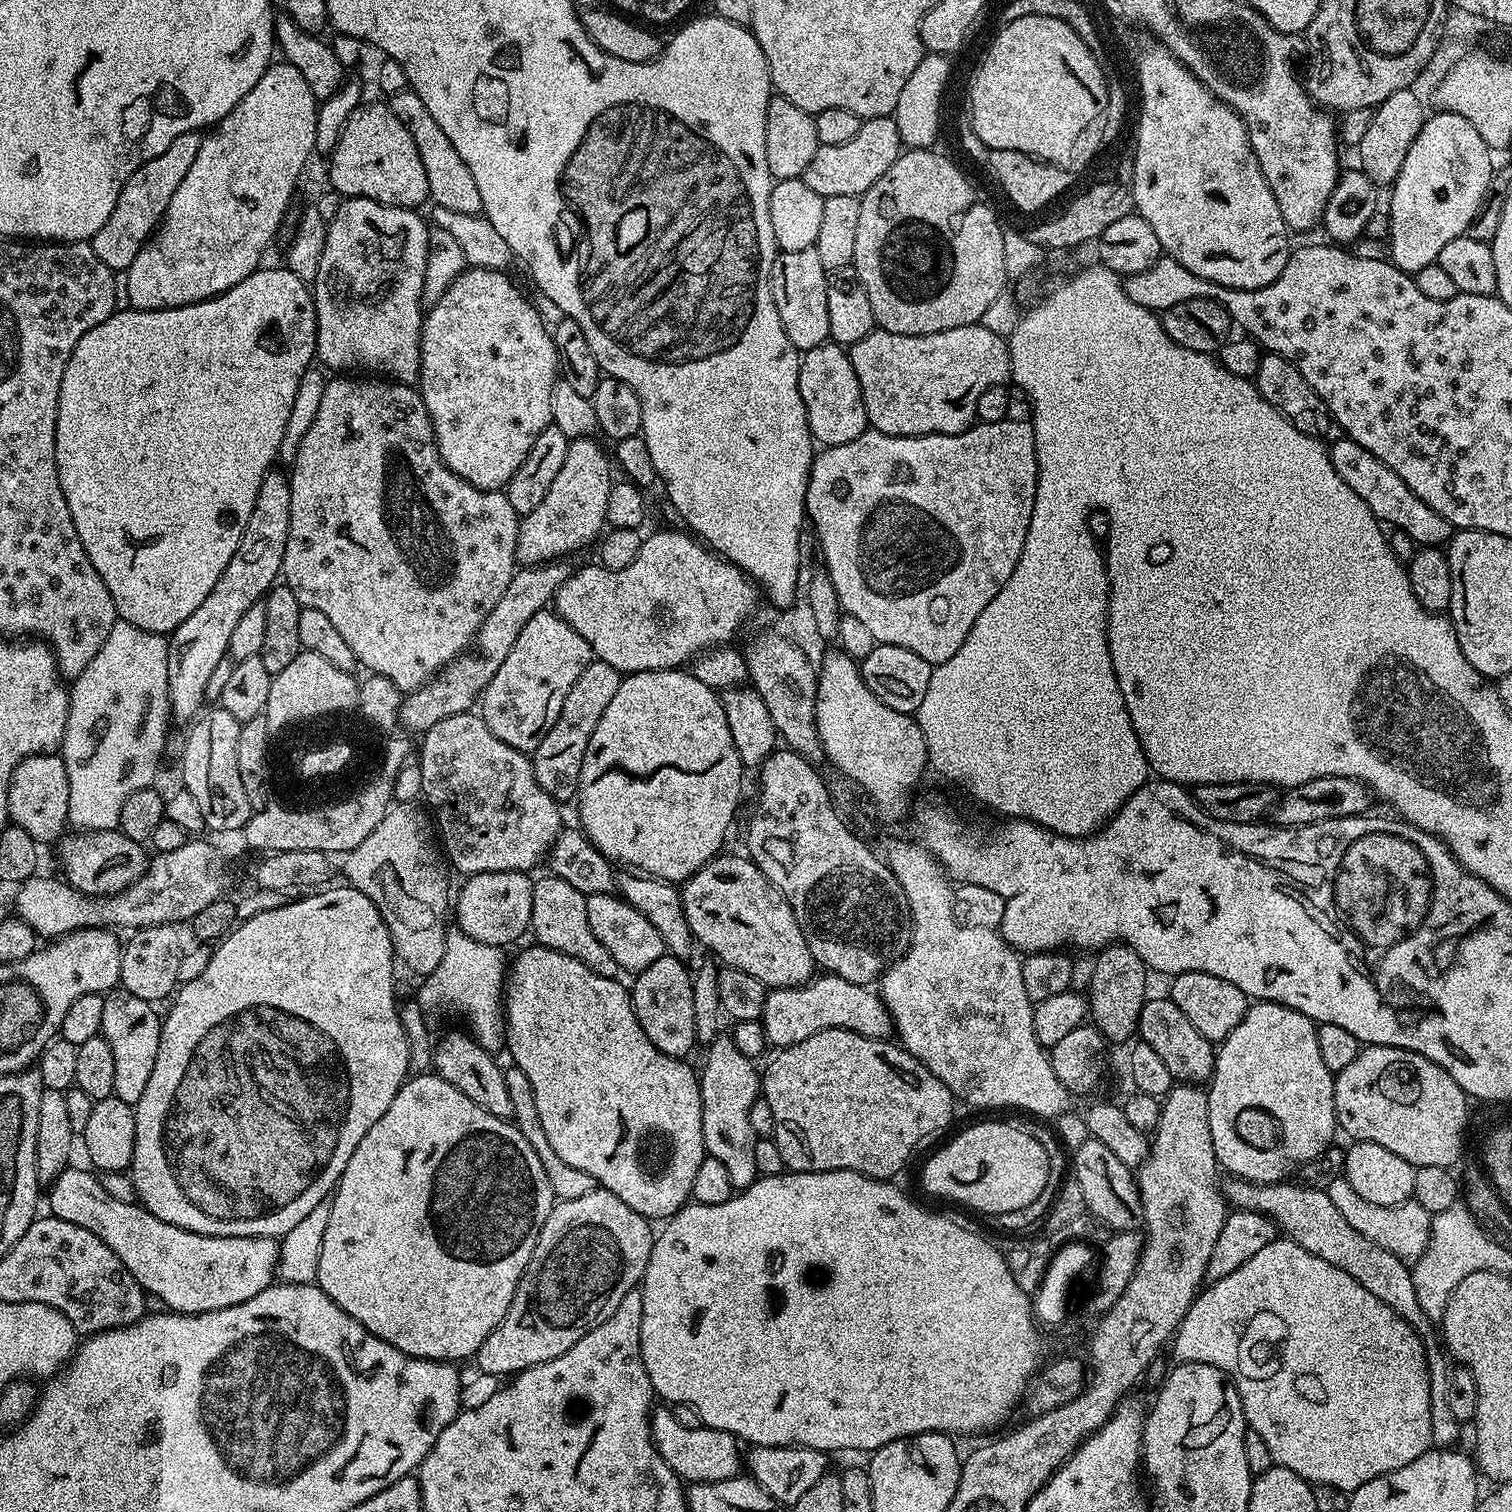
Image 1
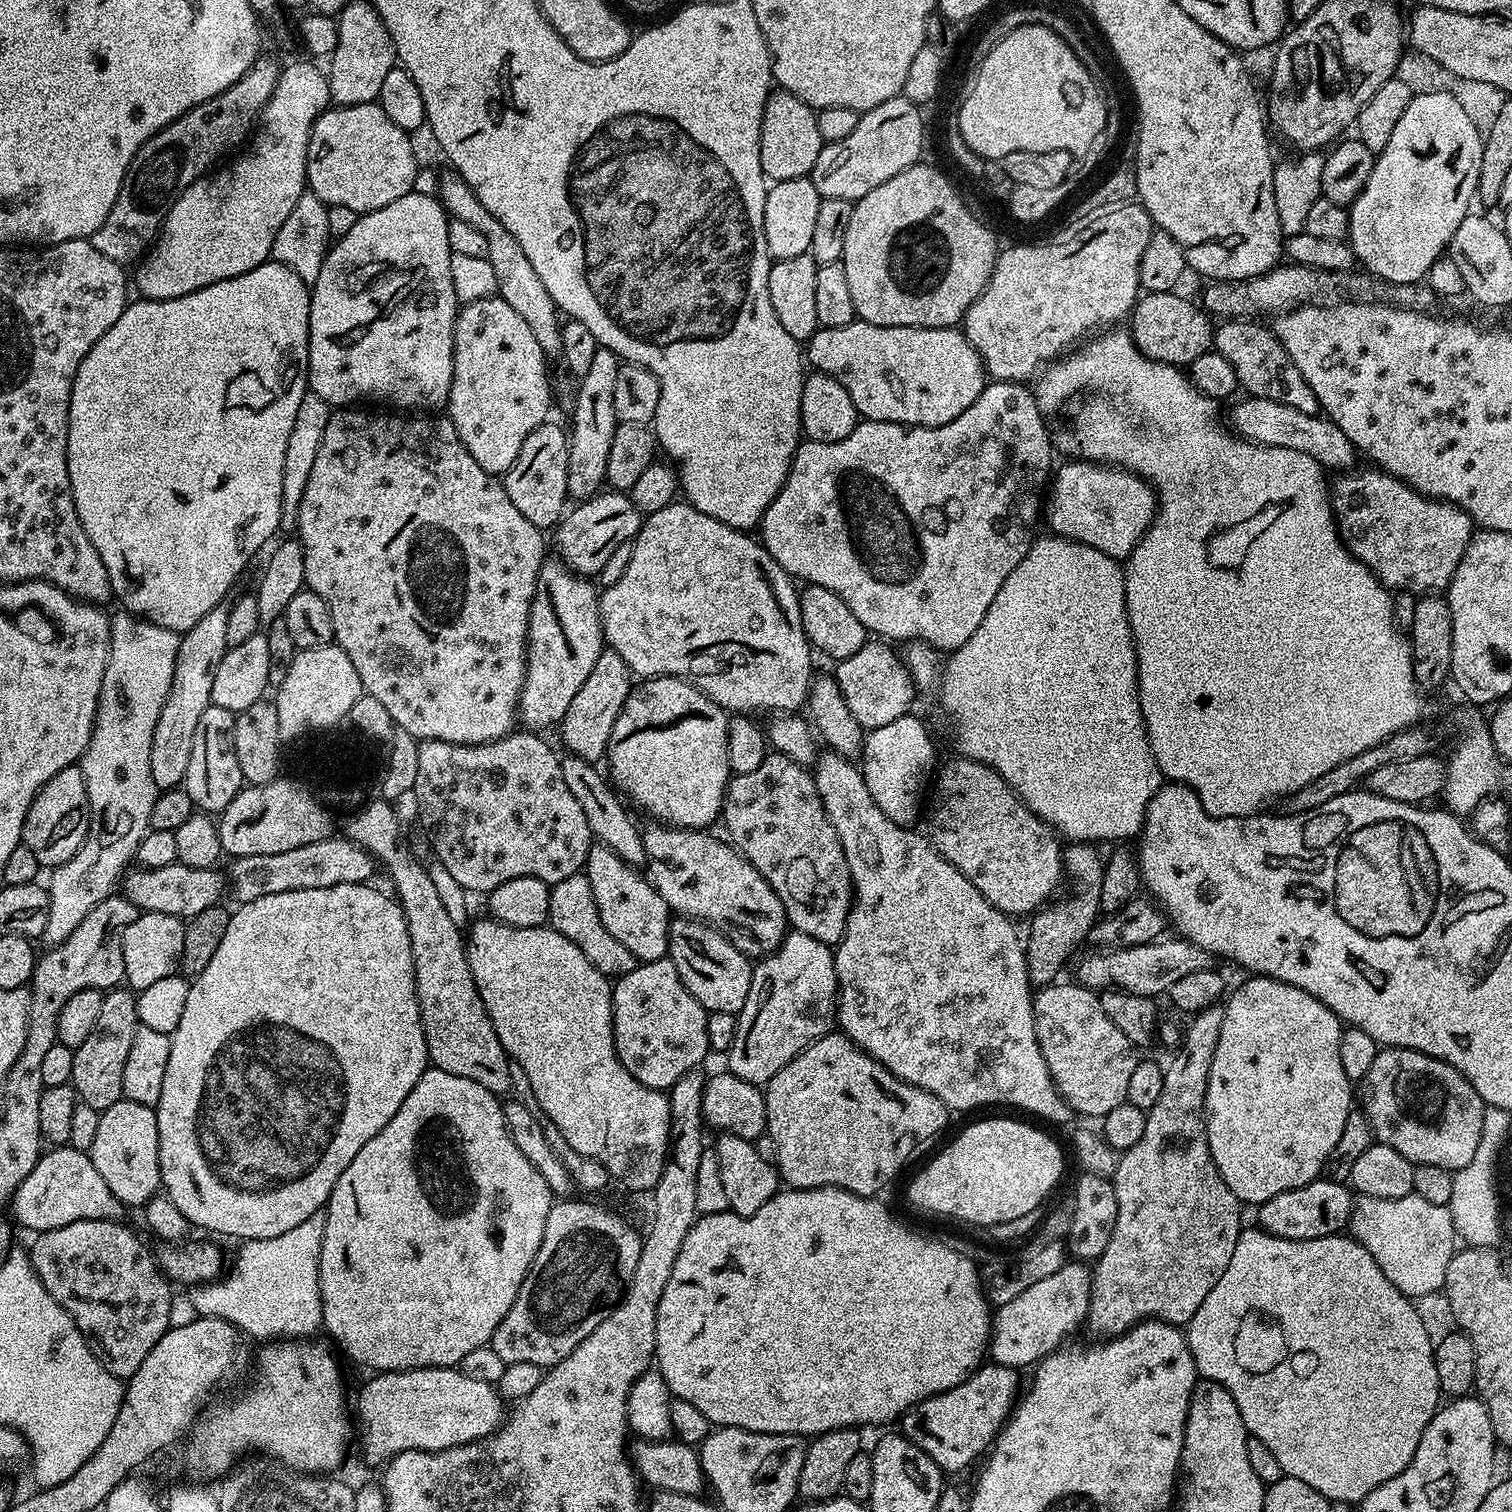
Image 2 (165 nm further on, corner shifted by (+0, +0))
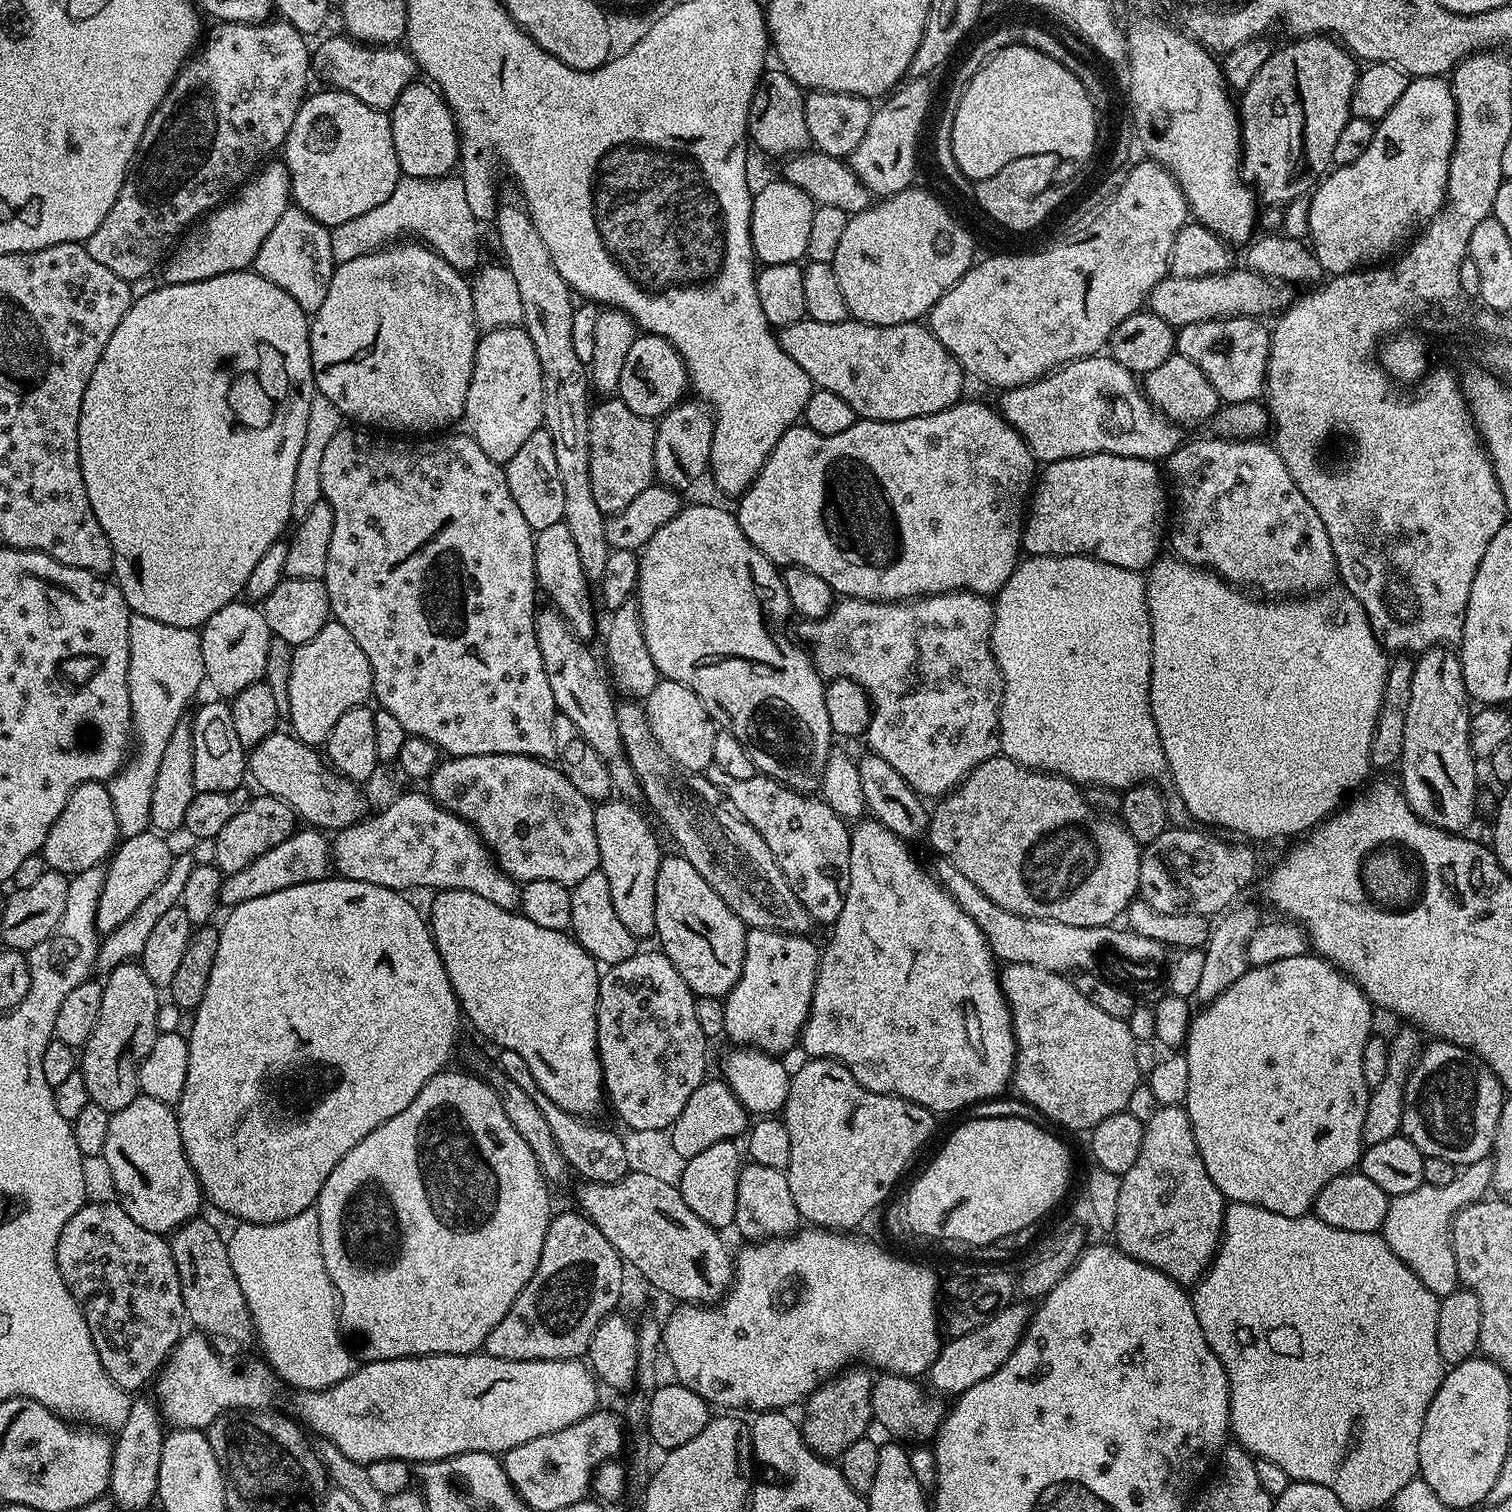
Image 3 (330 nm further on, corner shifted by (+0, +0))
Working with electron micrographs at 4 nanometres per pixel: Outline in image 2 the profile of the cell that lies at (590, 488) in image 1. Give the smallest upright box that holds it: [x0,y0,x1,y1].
[568,347,621,502]

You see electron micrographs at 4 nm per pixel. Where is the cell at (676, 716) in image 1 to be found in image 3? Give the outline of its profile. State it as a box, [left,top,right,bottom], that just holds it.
[646,679,718,773]

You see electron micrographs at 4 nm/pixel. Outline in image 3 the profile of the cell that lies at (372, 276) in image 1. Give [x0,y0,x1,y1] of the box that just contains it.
[310,242,478,434]

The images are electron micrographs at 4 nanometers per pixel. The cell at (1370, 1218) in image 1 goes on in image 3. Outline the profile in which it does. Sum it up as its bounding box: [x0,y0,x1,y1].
[1382,1159,1493,1298]

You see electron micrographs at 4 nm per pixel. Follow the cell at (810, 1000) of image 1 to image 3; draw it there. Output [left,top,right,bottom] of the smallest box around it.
[724,928,821,1054]

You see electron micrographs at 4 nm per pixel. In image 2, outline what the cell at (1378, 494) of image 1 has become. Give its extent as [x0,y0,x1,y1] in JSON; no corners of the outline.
[1232,396,1358,474]

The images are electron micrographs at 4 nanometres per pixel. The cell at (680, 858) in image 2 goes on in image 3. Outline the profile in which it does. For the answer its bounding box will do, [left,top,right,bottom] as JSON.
[536,606,642,801]

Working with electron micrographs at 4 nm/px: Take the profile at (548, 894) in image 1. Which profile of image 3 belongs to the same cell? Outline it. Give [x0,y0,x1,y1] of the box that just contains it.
[570,870,638,966]

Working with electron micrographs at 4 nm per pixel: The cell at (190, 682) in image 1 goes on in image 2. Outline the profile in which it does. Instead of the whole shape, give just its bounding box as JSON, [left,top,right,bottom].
[150,606,228,789]

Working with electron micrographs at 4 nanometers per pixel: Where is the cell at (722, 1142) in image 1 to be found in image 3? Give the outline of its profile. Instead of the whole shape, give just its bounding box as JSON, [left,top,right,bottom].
[735,1162,801,1242]

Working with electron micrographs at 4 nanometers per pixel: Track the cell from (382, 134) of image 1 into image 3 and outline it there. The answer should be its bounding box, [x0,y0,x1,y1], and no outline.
[282,91,402,230]

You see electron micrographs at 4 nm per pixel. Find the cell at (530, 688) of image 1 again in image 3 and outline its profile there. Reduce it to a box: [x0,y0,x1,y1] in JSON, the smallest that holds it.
[534,522,596,638]

